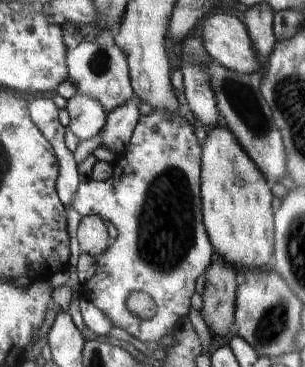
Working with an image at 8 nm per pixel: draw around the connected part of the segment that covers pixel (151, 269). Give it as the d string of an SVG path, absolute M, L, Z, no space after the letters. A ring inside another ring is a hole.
M152 110L149 114L139 116L139 122L137 122L135 130L133 130L126 151L123 156L121 156L120 162L117 162L118 171L114 173L113 178L109 181L94 181L91 178L88 182L79 183L78 191L75 192L74 199L71 200L71 204L69 205L77 214L81 216L100 216L103 220L107 220L107 222L114 224L115 228L118 230L118 235L115 242L111 244L110 250L96 258L96 271L92 278L81 284L80 297L89 300L91 304L95 304L101 312L105 312L105 314L109 316L109 320L111 320L113 326L123 328L126 332L131 334L131 336L135 336L135 338L138 338L143 343L159 343L161 338L173 334L175 328L179 327L181 318L185 318L187 312L189 312L189 308L191 308L191 296L195 294L195 280L197 280L201 274L204 274L205 270L210 267L211 260L213 260L214 244L211 244L210 235L206 229L205 213L201 212L202 180L199 180L199 170L202 170L202 168L199 168L199 158L202 158L199 140L197 140L197 136L195 136L191 124L189 124L185 118L181 118L181 112L178 111L171 114L170 112L163 112L163 110ZM131 292L145 292L147 296L153 298L157 310L155 311L155 316L153 316L151 320L139 321L130 319L128 314L129 310L127 310L127 298L131 296Z

